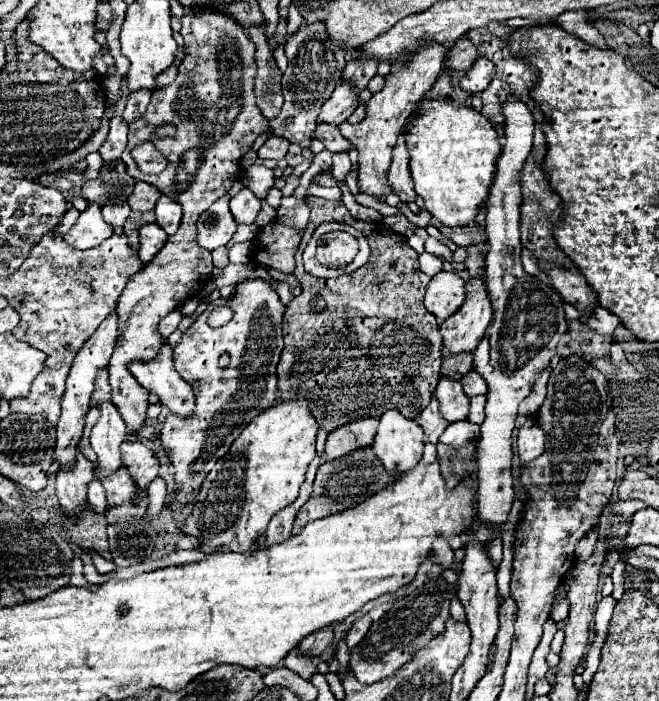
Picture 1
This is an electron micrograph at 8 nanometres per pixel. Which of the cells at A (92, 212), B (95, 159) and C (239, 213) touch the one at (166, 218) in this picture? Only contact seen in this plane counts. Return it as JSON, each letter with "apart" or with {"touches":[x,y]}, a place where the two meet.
{"A":"apart","B":"apart","C":"apart"}

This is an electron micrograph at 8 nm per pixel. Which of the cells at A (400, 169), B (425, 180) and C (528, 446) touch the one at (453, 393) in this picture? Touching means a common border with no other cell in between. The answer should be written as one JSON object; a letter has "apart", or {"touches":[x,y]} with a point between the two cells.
{"A":"apart","B":"apart","C":"apart"}

